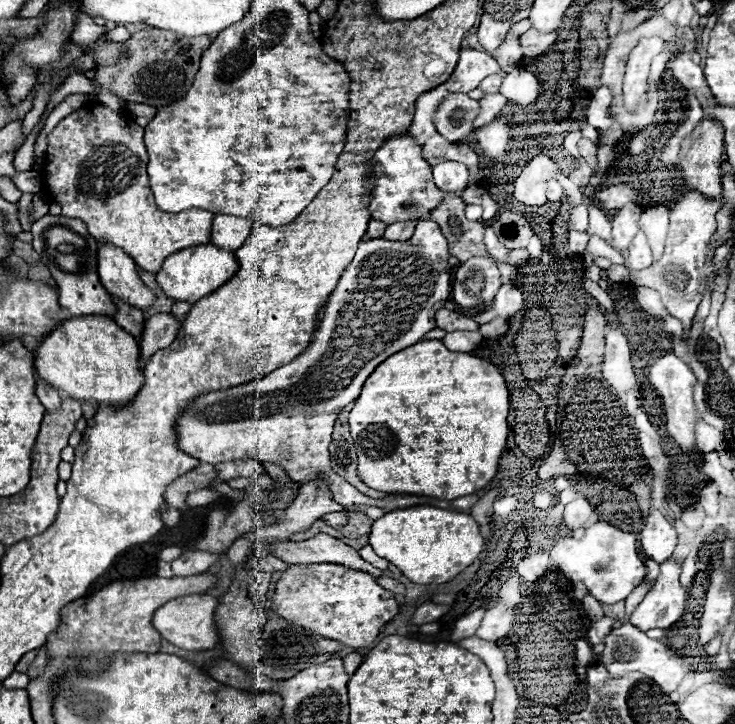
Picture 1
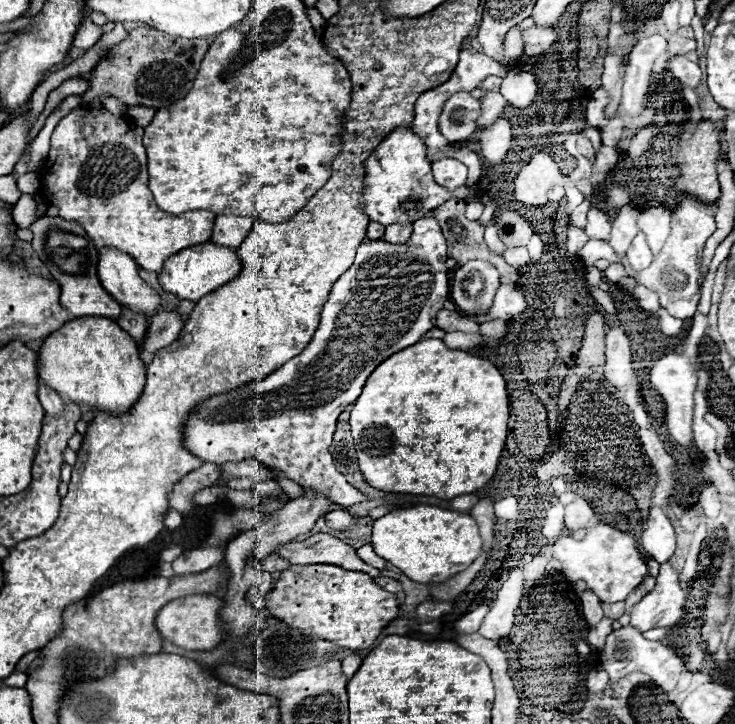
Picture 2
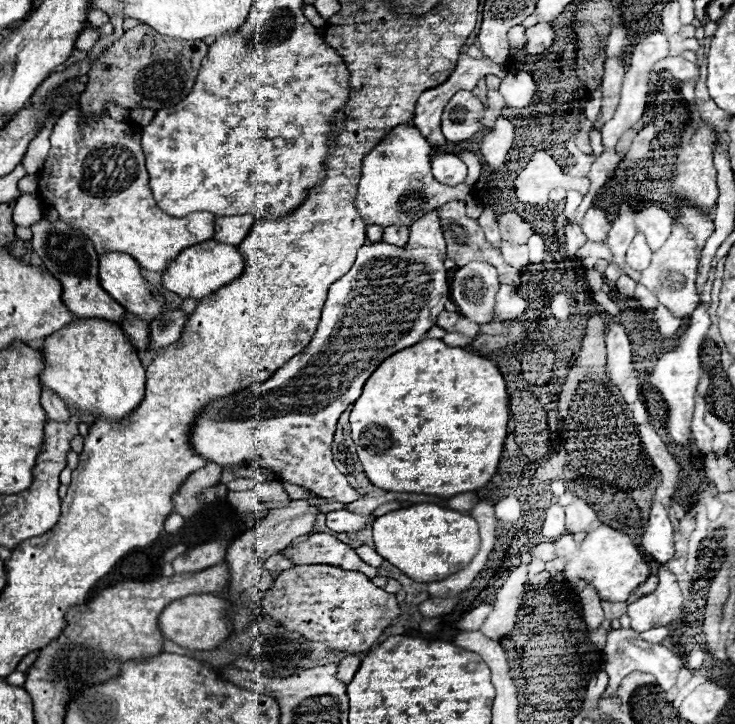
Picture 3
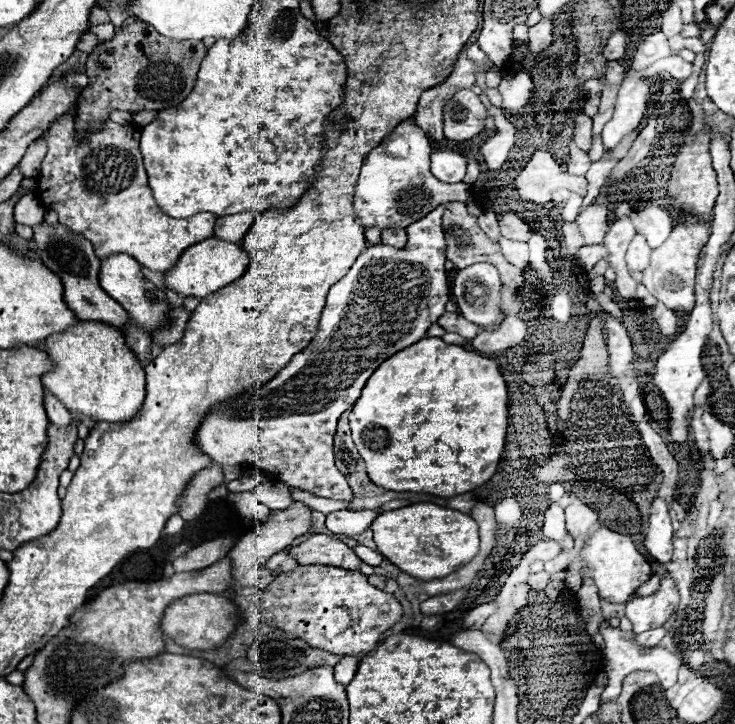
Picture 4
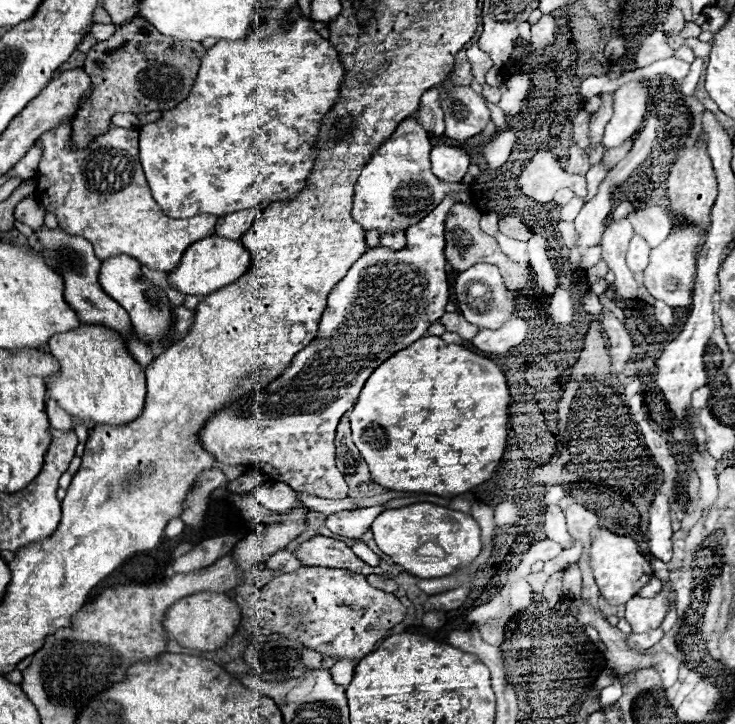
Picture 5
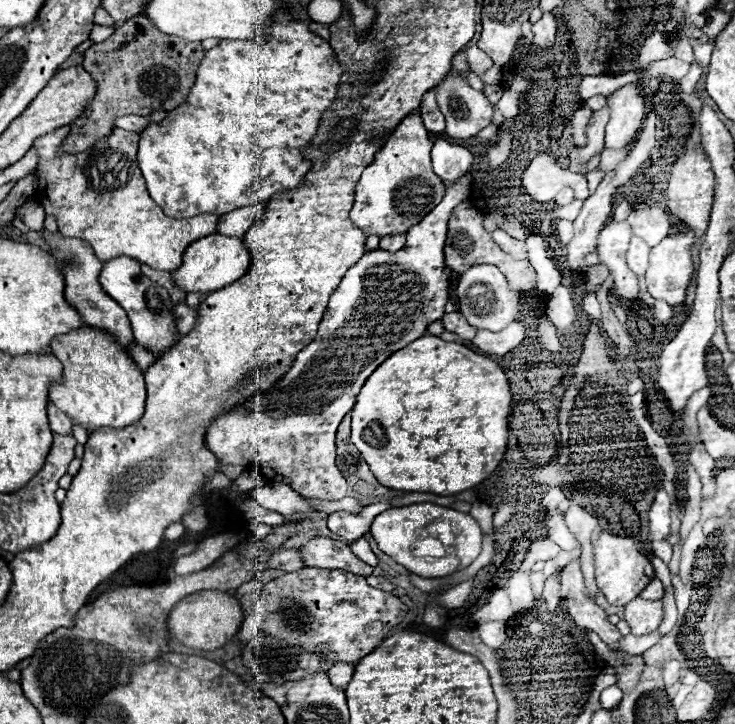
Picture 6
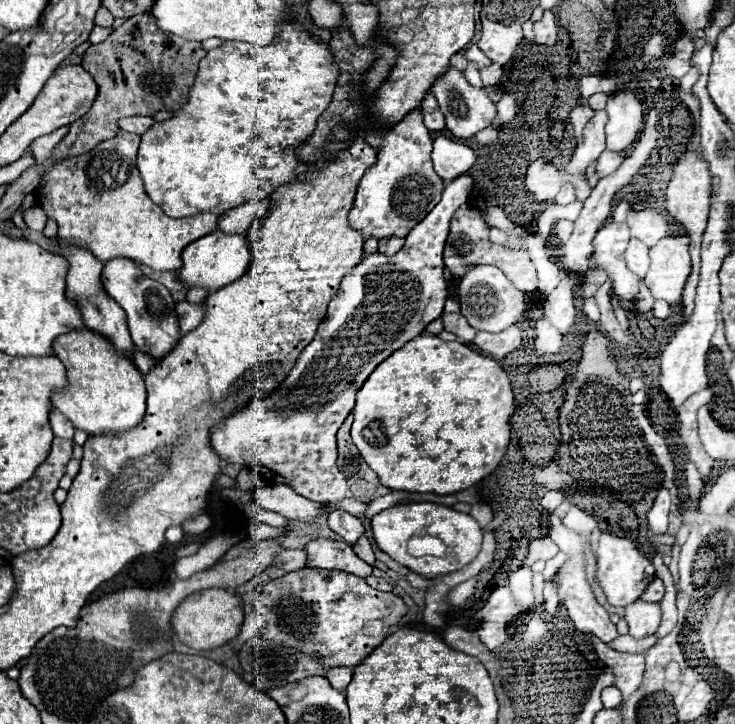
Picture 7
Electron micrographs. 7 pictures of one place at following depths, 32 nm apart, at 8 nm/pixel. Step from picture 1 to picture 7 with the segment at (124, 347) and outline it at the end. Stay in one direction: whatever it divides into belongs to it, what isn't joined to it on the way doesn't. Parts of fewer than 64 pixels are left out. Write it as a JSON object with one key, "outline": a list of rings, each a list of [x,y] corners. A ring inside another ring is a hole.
{"outline":[[[86,328],[86,330],[78,330],[78,334],[66,334],[62,338],[54,338],[54,354],[66,366],[68,386],[64,390],[58,390],[52,394],[52,404],[76,428],[80,428],[88,434],[104,434],[104,432],[124,432],[142,422],[144,410],[146,410],[144,376],[130,358],[126,358],[124,354],[118,356],[118,350],[114,350],[114,344],[110,340],[106,340],[102,334]]]}

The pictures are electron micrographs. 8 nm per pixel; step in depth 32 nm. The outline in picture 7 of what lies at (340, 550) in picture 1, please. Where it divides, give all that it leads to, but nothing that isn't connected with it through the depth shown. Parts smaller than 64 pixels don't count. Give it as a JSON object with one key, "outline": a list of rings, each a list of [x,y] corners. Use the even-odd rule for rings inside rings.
{"outline":[[[318,538],[318,540],[310,540],[304,550],[306,554],[310,554],[310,568],[334,568],[362,578],[370,576],[374,570],[370,564],[360,560],[352,552],[352,546],[346,542]]]}

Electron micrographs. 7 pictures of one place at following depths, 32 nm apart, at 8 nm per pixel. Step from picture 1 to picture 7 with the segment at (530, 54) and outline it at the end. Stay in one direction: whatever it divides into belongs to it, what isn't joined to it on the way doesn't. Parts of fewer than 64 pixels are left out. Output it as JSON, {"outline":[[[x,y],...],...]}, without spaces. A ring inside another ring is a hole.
{"outline":[[[544,12],[542,20],[534,24],[534,42],[540,46],[552,46],[556,42],[556,34],[558,34],[558,24],[552,12]]]}

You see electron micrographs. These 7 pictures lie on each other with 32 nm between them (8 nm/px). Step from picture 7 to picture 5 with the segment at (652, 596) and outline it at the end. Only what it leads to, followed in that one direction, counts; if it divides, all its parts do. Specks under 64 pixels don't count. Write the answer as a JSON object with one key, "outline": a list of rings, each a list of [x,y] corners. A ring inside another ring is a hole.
{"outline":[[[656,576],[650,578],[650,582],[646,586],[642,586],[642,590],[638,592],[638,596],[646,596],[646,598],[652,598],[658,594],[658,590],[662,588],[662,580],[658,580]]]}

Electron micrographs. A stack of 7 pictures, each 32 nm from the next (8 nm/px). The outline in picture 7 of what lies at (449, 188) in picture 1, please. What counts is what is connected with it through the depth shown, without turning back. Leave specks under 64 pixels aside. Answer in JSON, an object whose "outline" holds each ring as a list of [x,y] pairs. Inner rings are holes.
{"outline":[[[438,136],[434,140],[432,162],[434,162],[436,174],[442,180],[450,182],[450,180],[462,176],[464,172],[468,172],[474,166],[476,156],[474,156],[474,152],[468,146],[456,144],[450,138],[446,138],[446,136]]]}

